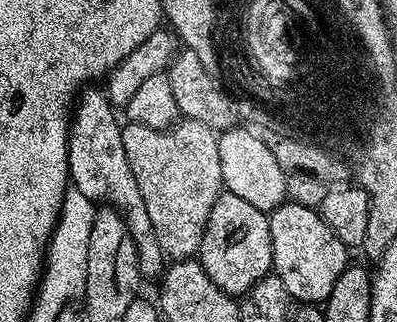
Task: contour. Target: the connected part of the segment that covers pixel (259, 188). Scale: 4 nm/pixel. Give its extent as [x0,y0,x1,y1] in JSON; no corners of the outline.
[217,125,287,213]

